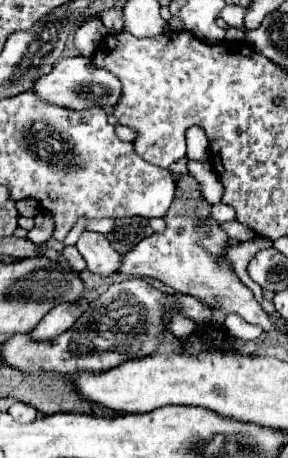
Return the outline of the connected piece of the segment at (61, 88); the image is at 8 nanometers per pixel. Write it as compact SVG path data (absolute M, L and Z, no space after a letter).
M66 58L60 60L50 74L38 78L32 86L32 92L54 106L64 106L64 108L72 108L72 110L84 110L84 108L92 108L92 106L114 106L114 102L118 102L118 80L104 70L98 70L92 66L90 58Z

